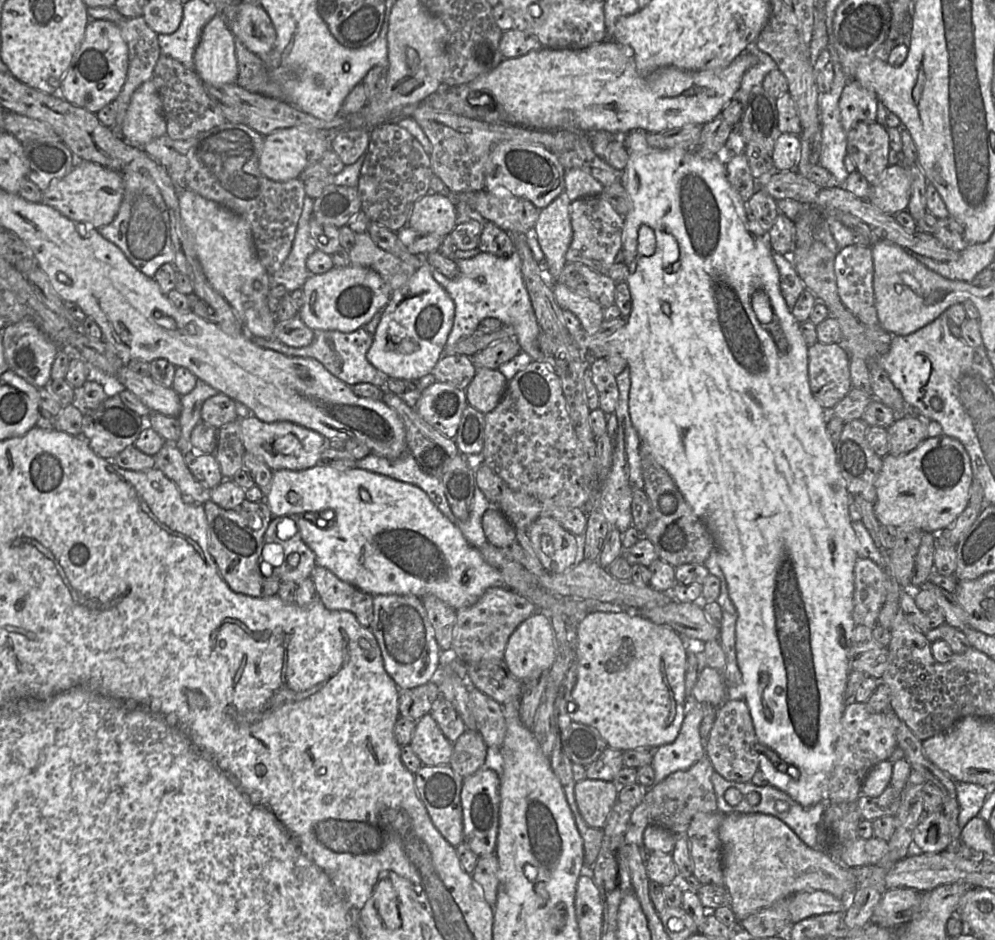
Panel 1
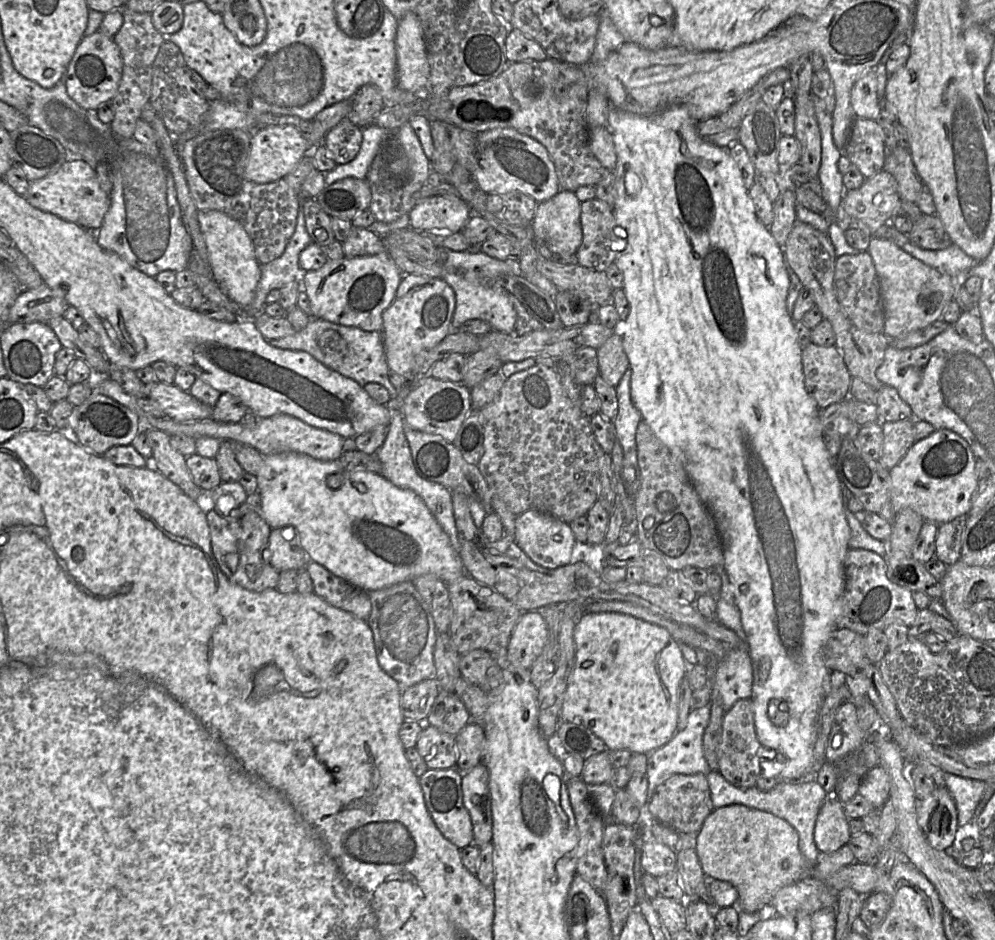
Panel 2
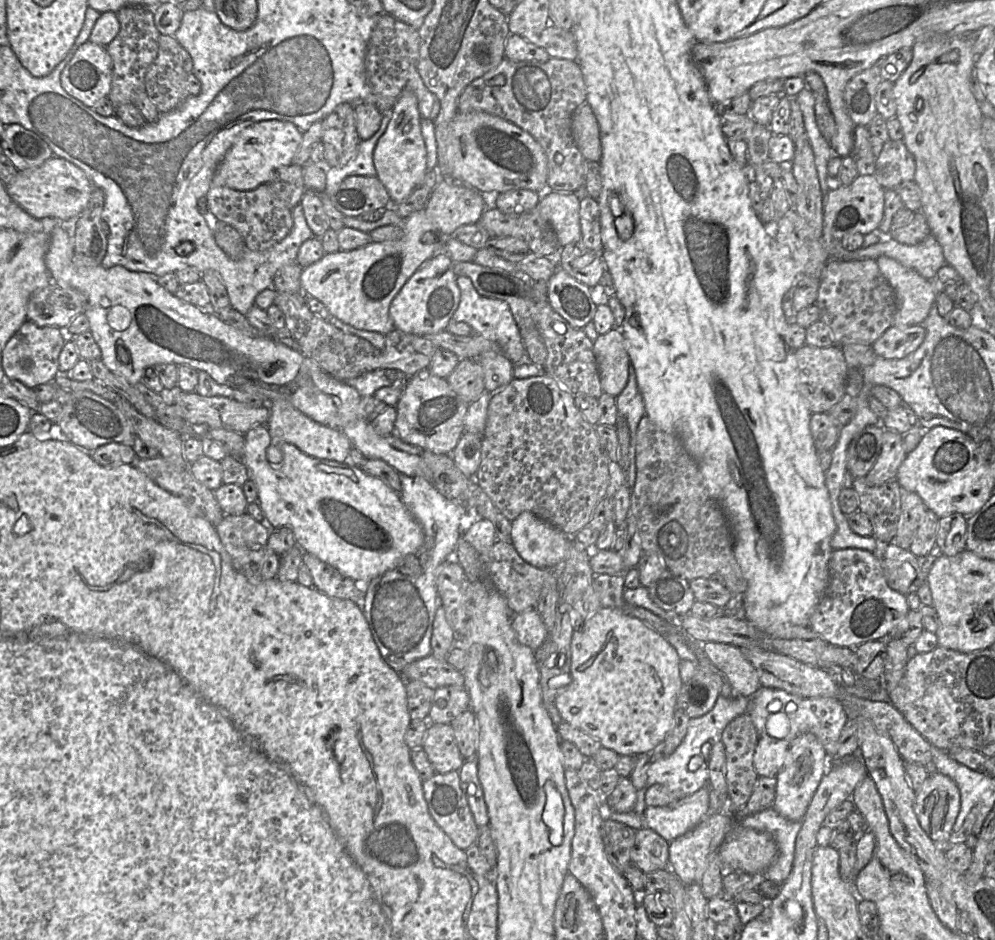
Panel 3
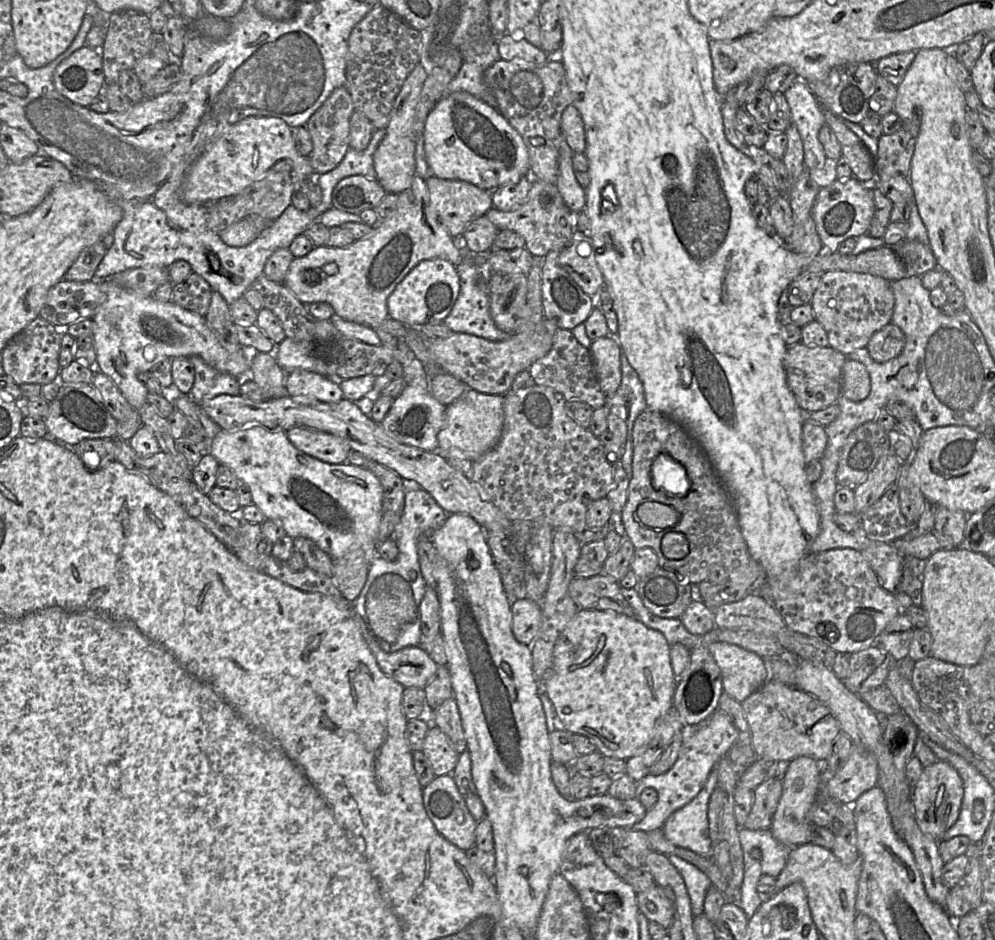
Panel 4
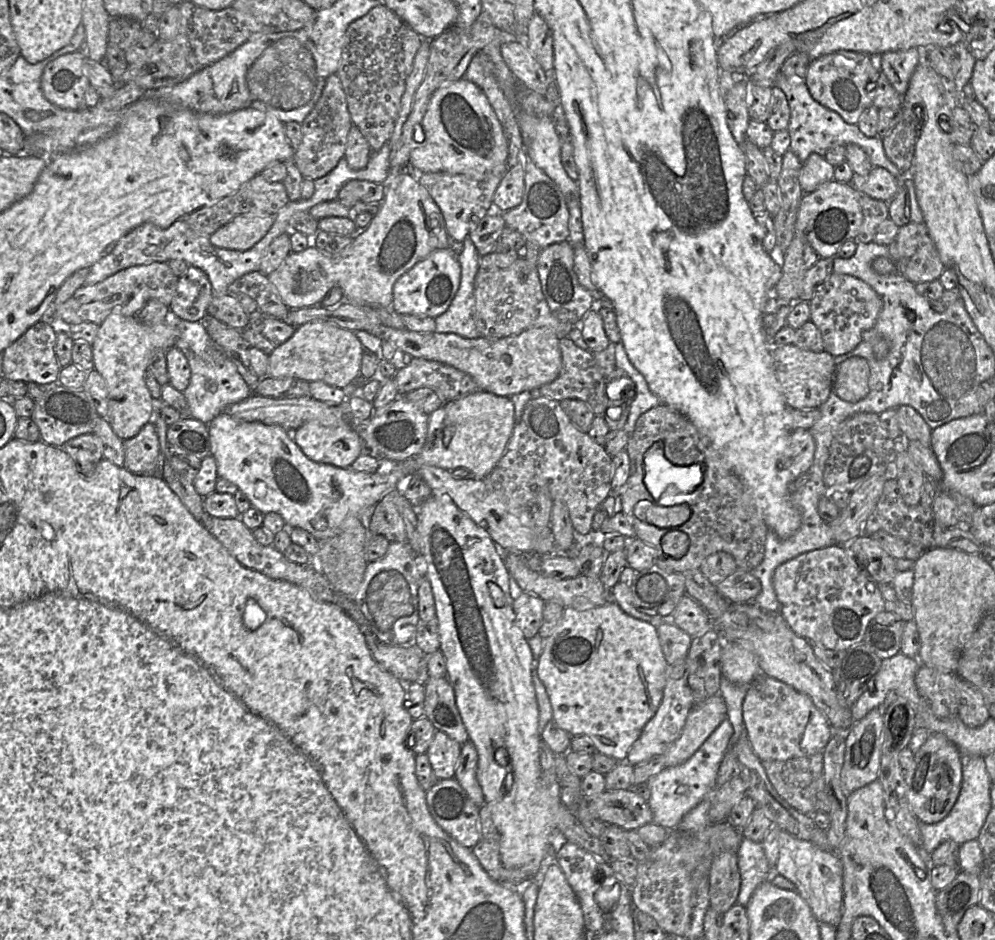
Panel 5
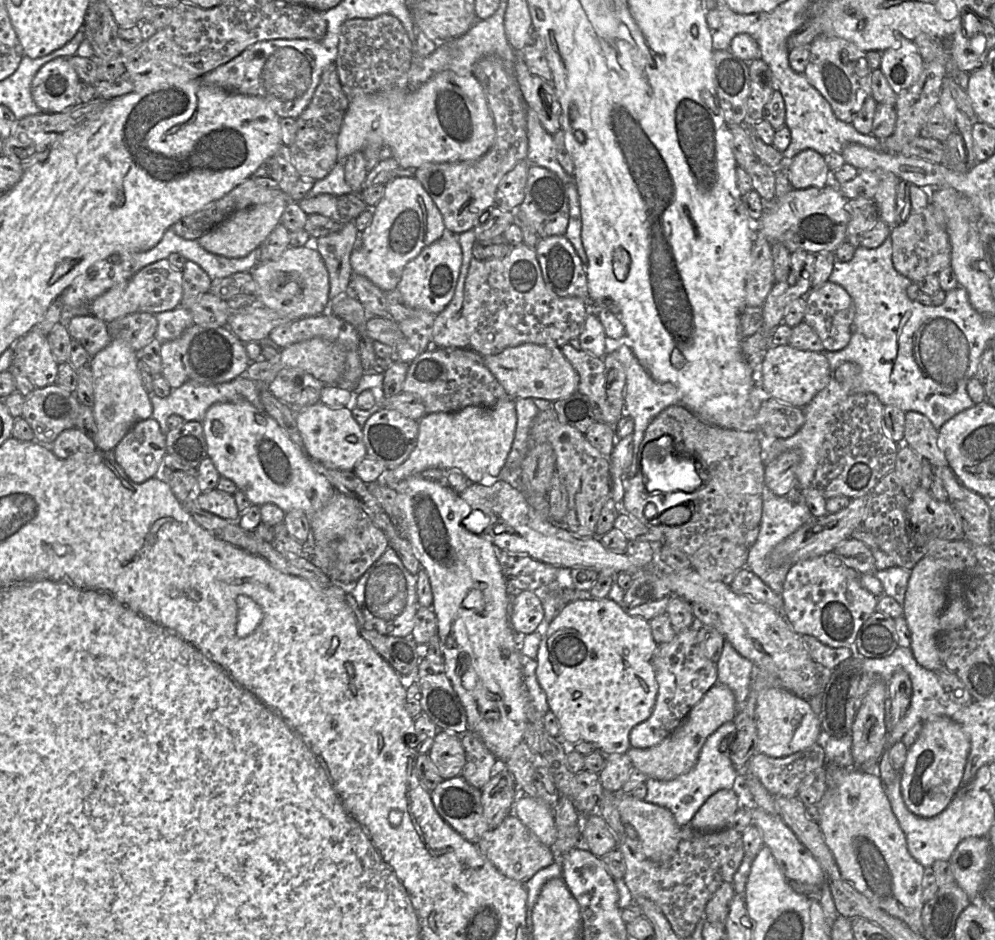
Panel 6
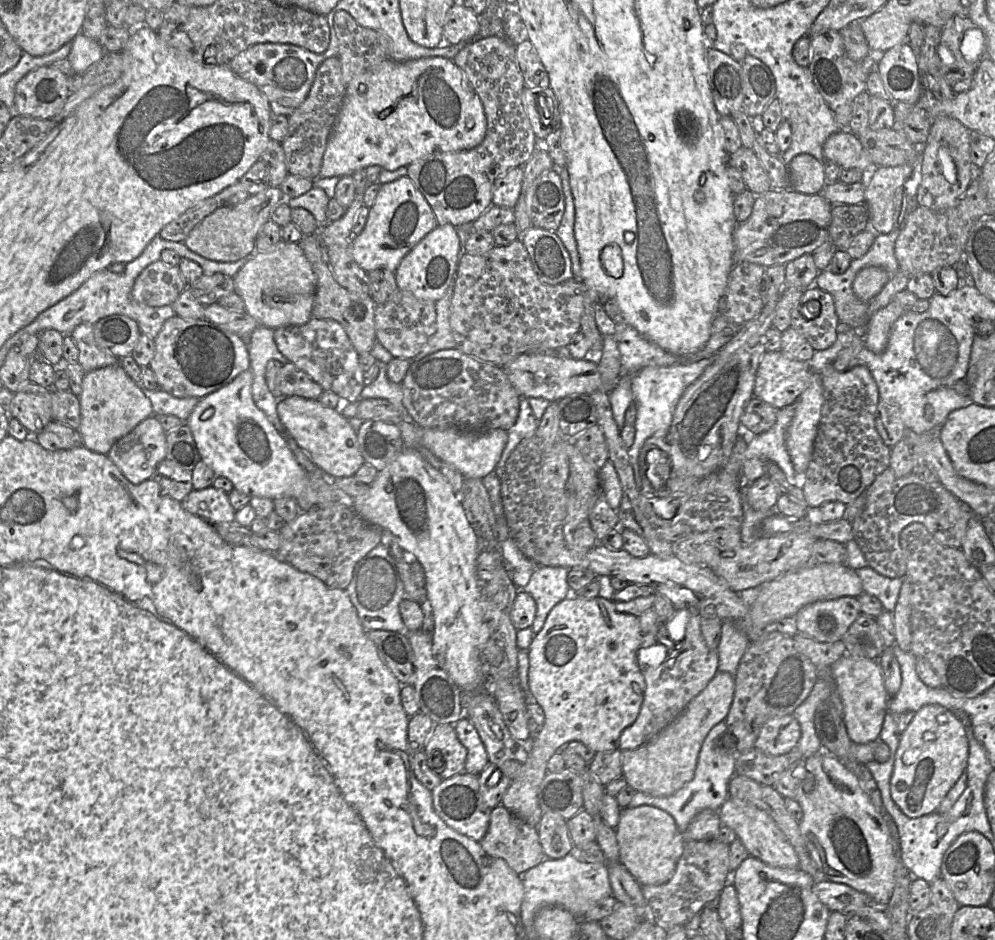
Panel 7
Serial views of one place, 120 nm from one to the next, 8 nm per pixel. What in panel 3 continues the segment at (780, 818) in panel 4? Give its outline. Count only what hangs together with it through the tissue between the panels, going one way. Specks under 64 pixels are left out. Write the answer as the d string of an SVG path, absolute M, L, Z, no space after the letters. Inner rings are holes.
M812 733L798 735L791 741L784 766L776 775L774 809L788 820L802 821L828 765L829 756L818 738Z

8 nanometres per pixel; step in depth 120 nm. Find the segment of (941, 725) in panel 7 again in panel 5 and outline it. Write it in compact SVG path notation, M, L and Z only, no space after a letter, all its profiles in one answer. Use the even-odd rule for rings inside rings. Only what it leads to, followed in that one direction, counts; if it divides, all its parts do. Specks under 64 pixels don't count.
M931 733L914 755L914 763L907 775L907 799L918 821L935 824L952 810L962 787L962 761L957 746L942 733Z

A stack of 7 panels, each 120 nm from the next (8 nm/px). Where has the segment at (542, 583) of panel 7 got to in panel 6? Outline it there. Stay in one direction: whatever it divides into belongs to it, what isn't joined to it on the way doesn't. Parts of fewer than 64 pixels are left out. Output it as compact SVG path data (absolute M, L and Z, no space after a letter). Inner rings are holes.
M553 582L534 591L540 598L545 611L545 617L537 629L540 635L546 634L551 622L566 604L580 598L590 598L588 592L572 591L572 589L575 588L566 587L564 583Z

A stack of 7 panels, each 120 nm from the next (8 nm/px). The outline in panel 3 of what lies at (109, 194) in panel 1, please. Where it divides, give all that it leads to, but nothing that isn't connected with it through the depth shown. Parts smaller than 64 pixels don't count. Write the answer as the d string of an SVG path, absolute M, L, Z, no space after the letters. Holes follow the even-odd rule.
M57 156L49 158L38 167L18 171L15 178L6 185L7 193L11 199L34 218L53 217L63 221L81 215L90 200L93 189L93 184L81 168L65 158Z

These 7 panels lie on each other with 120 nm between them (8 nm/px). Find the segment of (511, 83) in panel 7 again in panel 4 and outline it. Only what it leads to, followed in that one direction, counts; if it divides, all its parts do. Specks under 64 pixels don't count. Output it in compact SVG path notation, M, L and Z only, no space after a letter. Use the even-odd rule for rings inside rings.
M435 176L426 179L430 202L440 222L454 238L461 237L466 226L475 219L485 216L493 207L492 193L460 180L447 180Z

